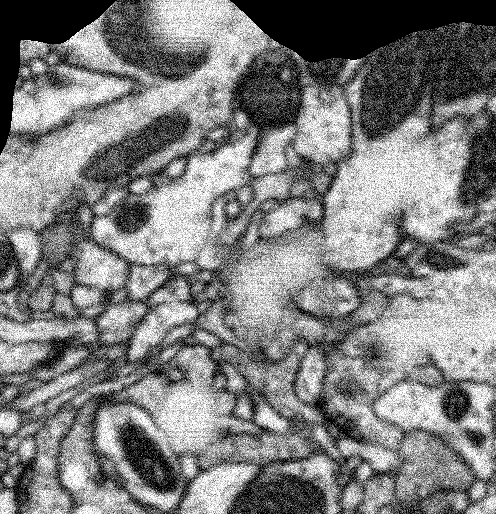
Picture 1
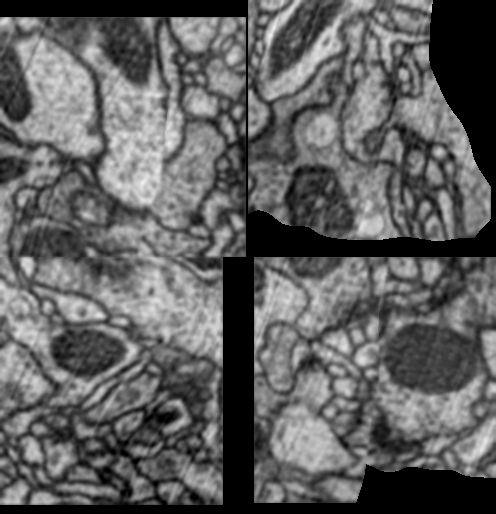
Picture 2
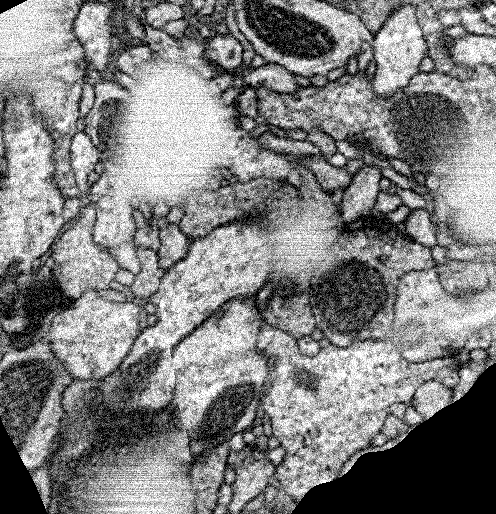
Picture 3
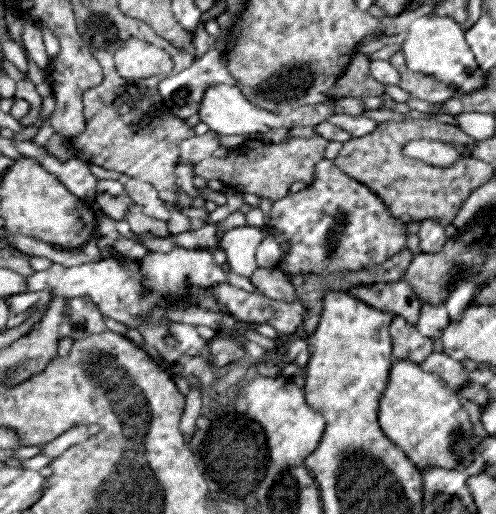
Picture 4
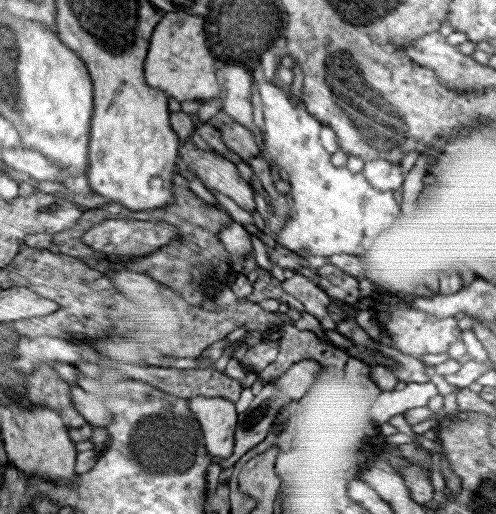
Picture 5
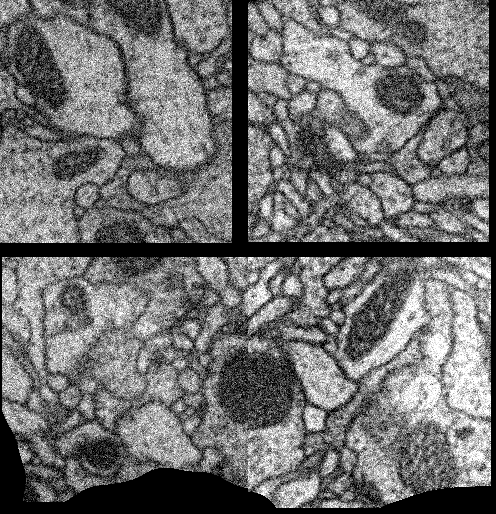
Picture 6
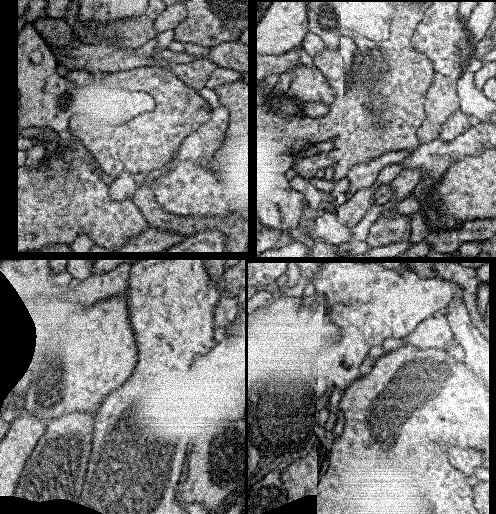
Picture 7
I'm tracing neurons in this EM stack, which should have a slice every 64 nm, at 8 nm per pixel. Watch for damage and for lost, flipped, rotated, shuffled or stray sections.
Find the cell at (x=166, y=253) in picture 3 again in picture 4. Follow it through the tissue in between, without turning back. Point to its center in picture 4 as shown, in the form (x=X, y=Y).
(x=260, y=310)

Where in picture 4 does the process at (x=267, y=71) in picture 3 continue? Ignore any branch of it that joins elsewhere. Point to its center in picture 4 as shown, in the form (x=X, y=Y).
(x=197, y=150)

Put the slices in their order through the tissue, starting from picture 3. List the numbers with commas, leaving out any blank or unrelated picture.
3, 2, 6, 1, 5, 7, 4

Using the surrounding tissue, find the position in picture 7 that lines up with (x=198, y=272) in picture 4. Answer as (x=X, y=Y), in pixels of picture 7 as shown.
(x=331, y=230)

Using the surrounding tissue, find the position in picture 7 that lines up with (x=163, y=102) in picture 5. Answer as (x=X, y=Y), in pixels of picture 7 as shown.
(x=210, y=337)

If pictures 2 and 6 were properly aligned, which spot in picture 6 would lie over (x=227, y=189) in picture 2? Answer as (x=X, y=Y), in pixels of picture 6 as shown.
(x=285, y=181)

